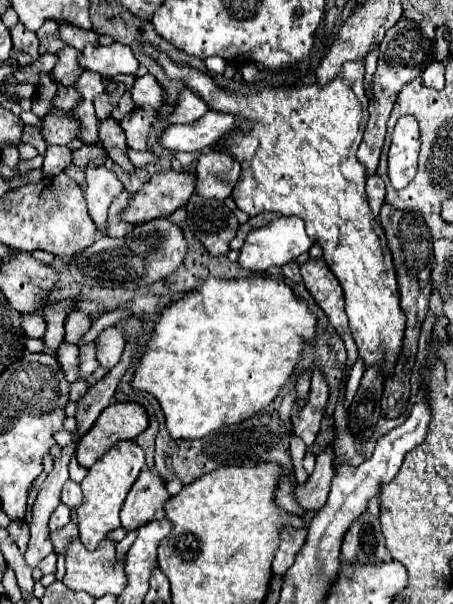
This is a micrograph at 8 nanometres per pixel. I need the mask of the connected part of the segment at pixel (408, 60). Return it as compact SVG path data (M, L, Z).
M405 16L393 26L389 28L389 34L385 34L385 38L381 40L381 52L379 52L379 60L377 60L377 70L373 74L371 80L371 96L369 96L369 122L363 134L363 142L357 150L357 158L365 164L367 168L367 176L373 176L379 164L379 154L383 148L383 140L385 140L385 132L387 132L387 120L389 114L393 110L393 104L397 100L399 90L409 84L415 76L419 76L425 66L429 66L429 62L435 60L435 42L425 38L425 34L421 32L421 28L407 20Z

